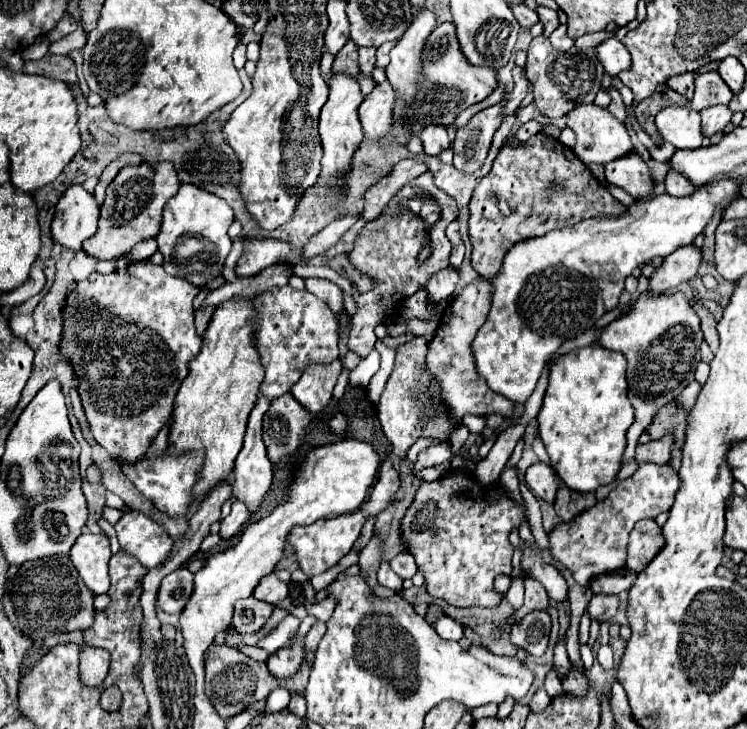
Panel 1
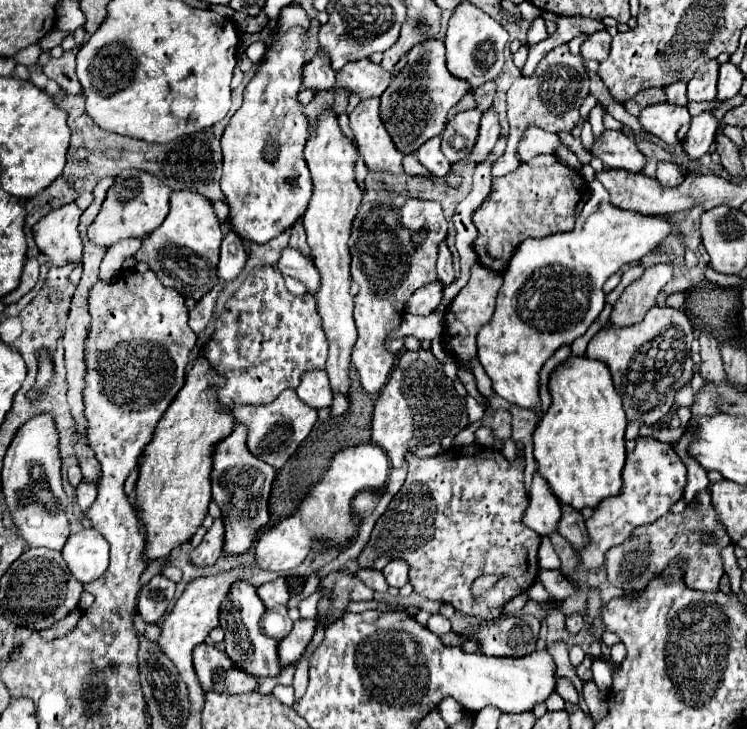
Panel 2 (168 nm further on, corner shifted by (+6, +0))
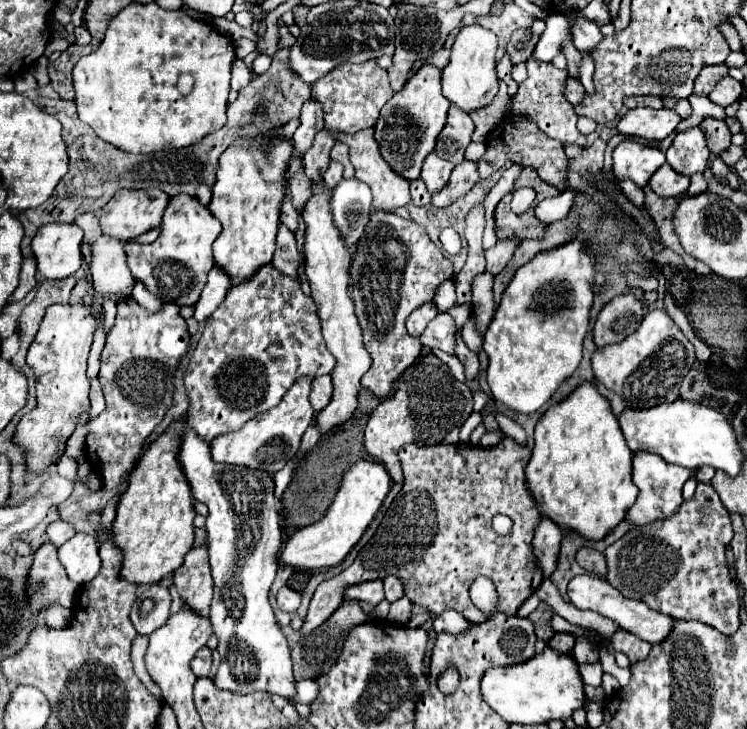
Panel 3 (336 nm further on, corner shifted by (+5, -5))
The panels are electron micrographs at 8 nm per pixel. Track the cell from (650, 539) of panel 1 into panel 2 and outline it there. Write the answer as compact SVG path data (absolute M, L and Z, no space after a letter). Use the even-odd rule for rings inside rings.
M705 490L705 494L697 494L697 502L693 506L687 506L687 524L685 524L685 514L665 514L663 518L659 518L647 526L635 528L633 534L627 538L627 542L609 550L607 562L605 562L607 578L613 586L623 588L625 592L633 592L637 588L641 590L653 576L657 576L657 572L665 570L667 562L681 556L687 560L685 584L691 588L697 588L697 590L711 592L711 590L719 588L719 578L725 572L721 550L729 542L731 542L731 538L725 534L725 530L721 530L721 526L717 526L711 498L709 498L709 492ZM695 528L699 528L703 532L695 532ZM703 534L715 536L715 542L703 544Z

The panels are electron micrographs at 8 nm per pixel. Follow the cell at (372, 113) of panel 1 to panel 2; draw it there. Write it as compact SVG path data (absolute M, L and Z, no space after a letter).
M379 98L359 102L355 110L349 114L349 126L355 134L357 148L371 170L387 170L401 174L403 154L397 150L397 146L385 130L379 116L379 106Z

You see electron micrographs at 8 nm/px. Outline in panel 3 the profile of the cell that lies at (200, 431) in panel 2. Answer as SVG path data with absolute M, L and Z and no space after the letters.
M184 421L172 423L170 431L150 445L130 473L128 487L118 499L112 531L114 545L122 553L120 577L136 585L154 585L174 573L194 543L194 499L178 467L178 431L184 425Z

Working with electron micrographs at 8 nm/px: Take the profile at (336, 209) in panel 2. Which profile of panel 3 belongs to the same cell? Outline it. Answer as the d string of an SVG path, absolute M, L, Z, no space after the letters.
M314 195L304 209L306 277L312 285L312 299L318 305L318 315L322 321L322 335L324 335L326 347L336 357L336 367L332 371L332 381L334 381L332 401L322 411L318 411L314 419L322 435L328 433L332 427L346 423L352 417L352 413L358 407L360 379L372 365L368 351L362 347L362 331L354 315L354 303L348 297L348 263L352 257L346 255L346 245L342 243L340 235L334 231L334 223L330 221L328 201L330 201L330 195Z

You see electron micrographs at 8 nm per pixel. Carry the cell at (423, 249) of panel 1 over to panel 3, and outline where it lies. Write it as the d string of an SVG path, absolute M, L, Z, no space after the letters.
M372 213L366 235L360 239L354 253L350 277L354 285L352 301L364 335L364 347L372 357L372 367L362 377L362 387L386 399L394 391L394 381L422 355L420 339L406 333L404 323L408 315L416 307L432 301L438 285L454 277L454 269L440 247L430 241L424 227L398 215Z

